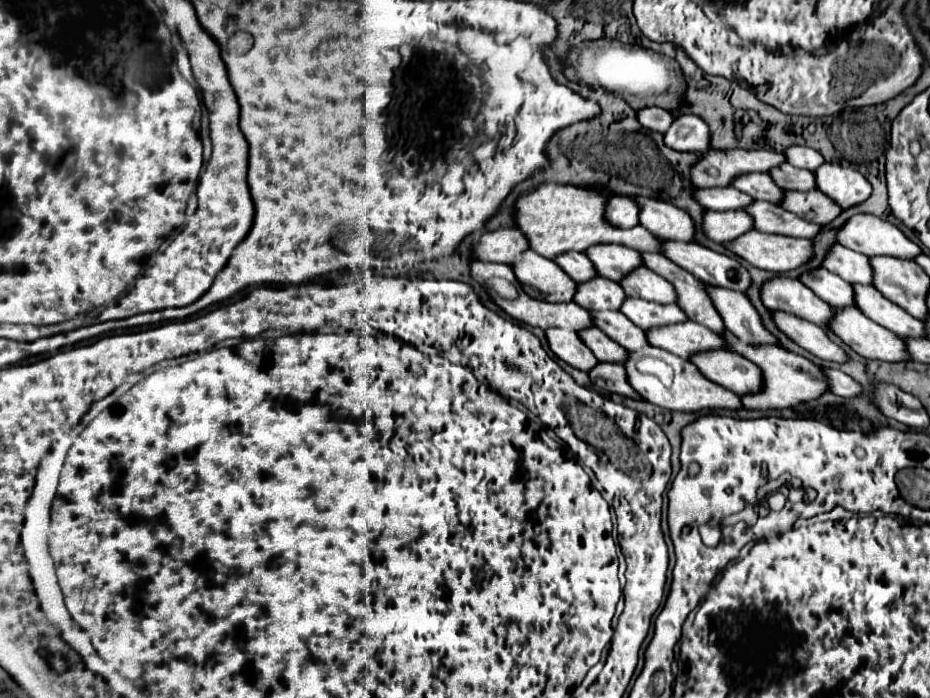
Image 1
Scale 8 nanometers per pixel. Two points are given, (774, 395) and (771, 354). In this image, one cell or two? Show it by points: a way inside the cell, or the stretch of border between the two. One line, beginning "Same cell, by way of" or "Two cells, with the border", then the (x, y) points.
Same cell, by way of (776, 375)

